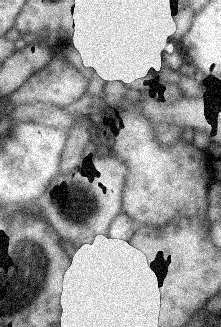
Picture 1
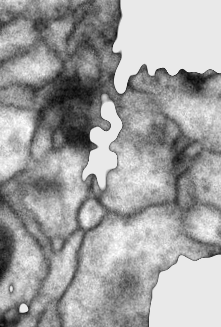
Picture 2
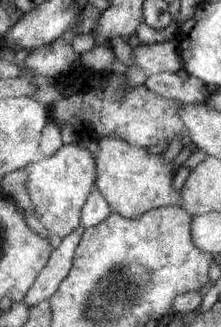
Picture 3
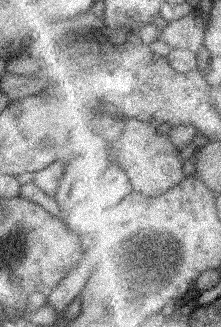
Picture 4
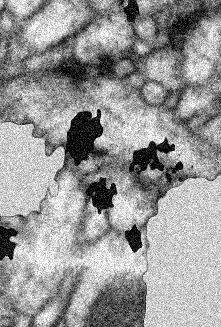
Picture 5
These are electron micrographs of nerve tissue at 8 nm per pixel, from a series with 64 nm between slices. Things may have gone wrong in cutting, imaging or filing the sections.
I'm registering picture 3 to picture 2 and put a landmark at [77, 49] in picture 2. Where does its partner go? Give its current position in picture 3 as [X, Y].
[94, 45]

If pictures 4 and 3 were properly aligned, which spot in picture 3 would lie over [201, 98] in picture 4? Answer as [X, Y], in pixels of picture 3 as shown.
[182, 123]

